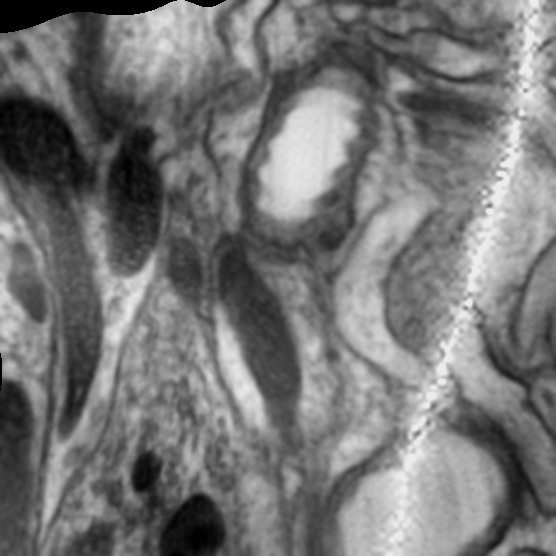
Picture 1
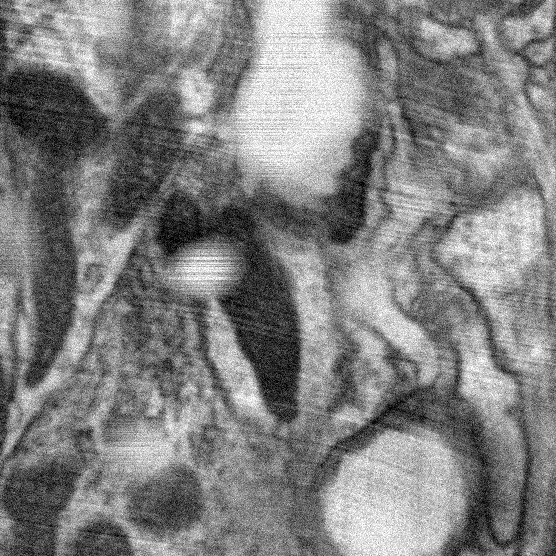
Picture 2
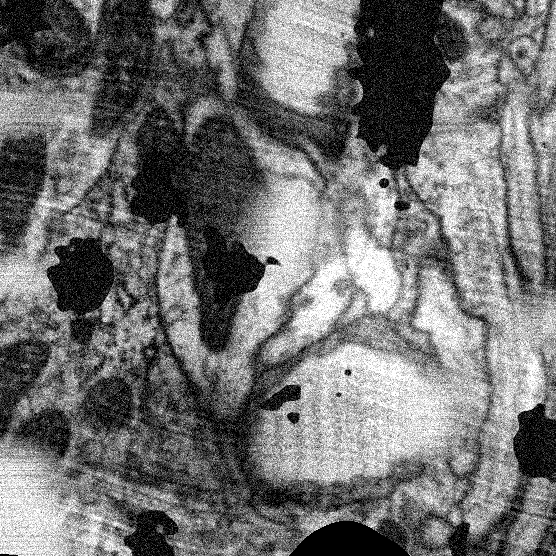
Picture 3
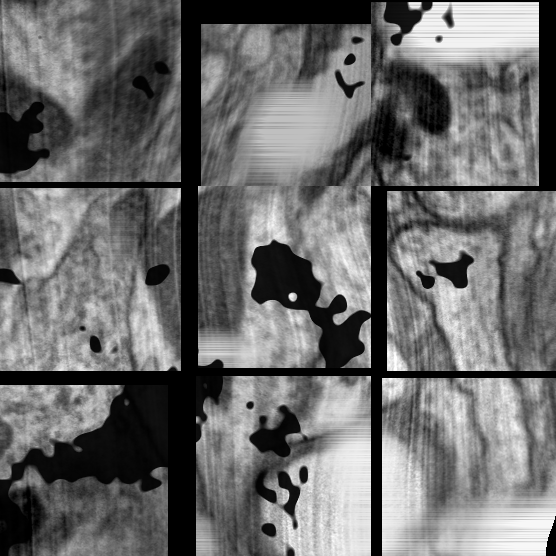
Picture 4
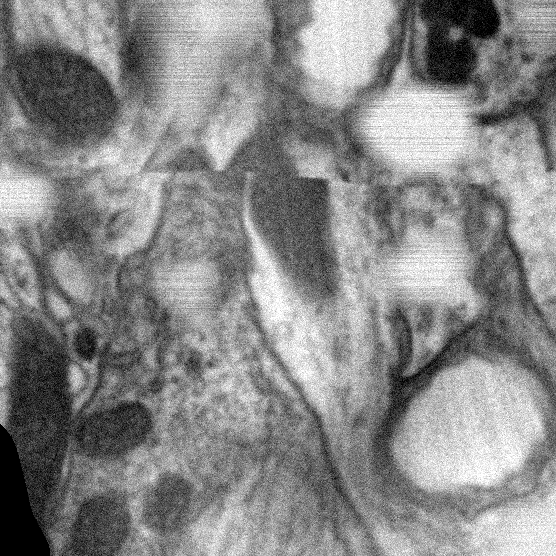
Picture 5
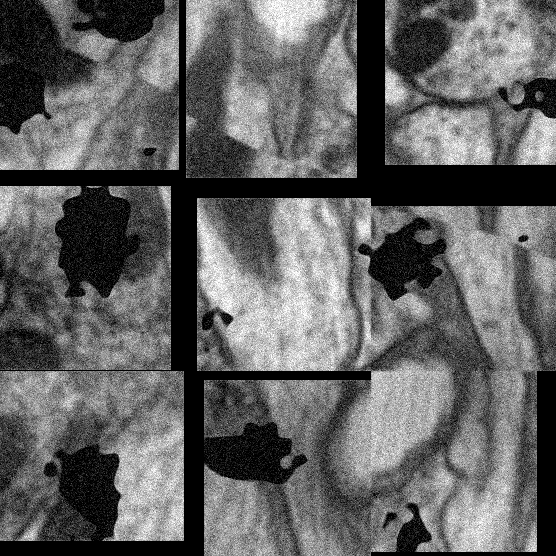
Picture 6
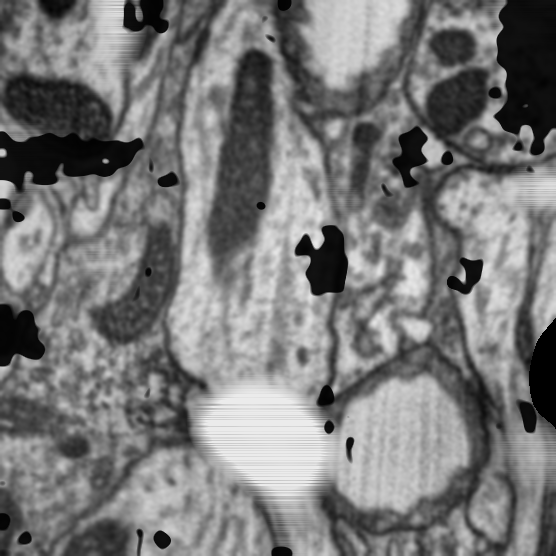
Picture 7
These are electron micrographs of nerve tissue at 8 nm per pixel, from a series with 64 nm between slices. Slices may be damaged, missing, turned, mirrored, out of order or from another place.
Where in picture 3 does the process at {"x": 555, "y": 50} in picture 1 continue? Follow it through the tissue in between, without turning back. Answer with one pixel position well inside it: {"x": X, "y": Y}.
{"x": 537, "y": 4}

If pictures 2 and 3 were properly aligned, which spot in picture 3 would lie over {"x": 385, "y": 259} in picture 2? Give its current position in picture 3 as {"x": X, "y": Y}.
{"x": 369, "y": 178}

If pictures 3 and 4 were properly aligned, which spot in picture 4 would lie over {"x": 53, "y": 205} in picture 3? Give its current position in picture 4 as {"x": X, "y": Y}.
{"x": 29, "y": 276}

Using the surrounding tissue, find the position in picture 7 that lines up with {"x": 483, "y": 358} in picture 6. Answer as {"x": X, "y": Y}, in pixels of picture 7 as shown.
{"x": 476, "y": 382}

